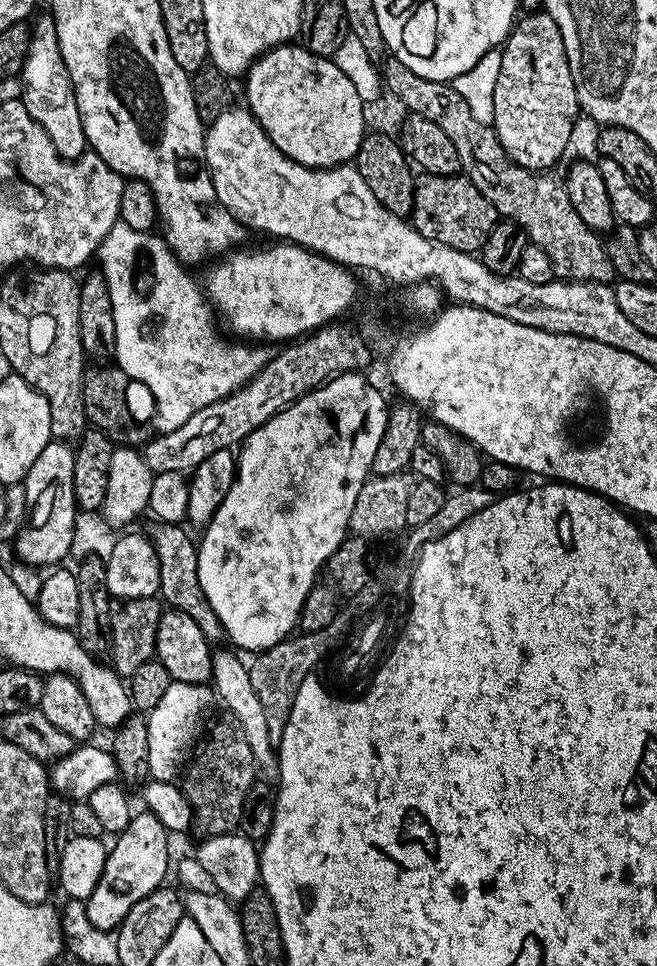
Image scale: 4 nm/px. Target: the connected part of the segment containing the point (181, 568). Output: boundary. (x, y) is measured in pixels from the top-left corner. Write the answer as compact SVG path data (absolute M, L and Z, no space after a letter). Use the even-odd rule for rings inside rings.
M156 522L153 528L146 532L158 554L159 599L169 609L194 618L198 630L210 642L225 639L224 627L218 622L218 614L214 614L214 606L206 602L206 594L202 594L202 582L198 582L198 554L200 549L197 541L187 532L189 529L183 523L167 524ZM185 528L185 529L184 529ZM168 603L168 604L167 604Z

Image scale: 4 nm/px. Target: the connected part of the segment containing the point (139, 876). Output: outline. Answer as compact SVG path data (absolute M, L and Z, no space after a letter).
M140 810L131 817L129 824L115 837L116 845L108 848L106 866L102 870L102 878L98 878L98 886L94 886L94 894L87 897L86 907L90 922L98 926L98 930L112 932L120 927L120 923L130 914L130 906L142 902L146 894L165 883L164 875L169 875L168 839L170 833L158 822L152 812Z

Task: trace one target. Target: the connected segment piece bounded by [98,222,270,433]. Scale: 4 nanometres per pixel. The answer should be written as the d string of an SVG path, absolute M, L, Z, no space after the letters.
M117 222L110 230L110 234L106 234L106 238L100 244L98 249L98 265L99 271L104 277L106 286L110 292L110 306L114 306L114 338L116 339L116 354L114 357L115 363L121 370L128 375L129 381L141 384L142 387L148 388L148 392L152 395L152 400L156 403L156 428L157 433L165 433L176 430L195 411L202 410L203 407L210 406L211 403L218 402L220 399L226 398L232 392L238 391L244 384L262 370L263 366L270 359L270 352L267 352L267 347L253 346L248 342L236 342L240 344L231 344L228 340L223 340L216 333L216 324L212 321L214 317L214 309L205 293L198 285L192 281L192 276L187 267L177 260L172 249L168 247L167 240L163 235L157 234L155 231L143 232L142 230L130 230L130 226Z

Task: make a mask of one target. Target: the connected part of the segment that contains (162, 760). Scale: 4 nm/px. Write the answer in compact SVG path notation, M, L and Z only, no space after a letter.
M172 680L171 684L166 686L166 692L146 716L150 730L148 774L151 779L175 781L181 775L201 739L200 727L204 724L204 715L212 702L214 703L214 692L208 684Z

